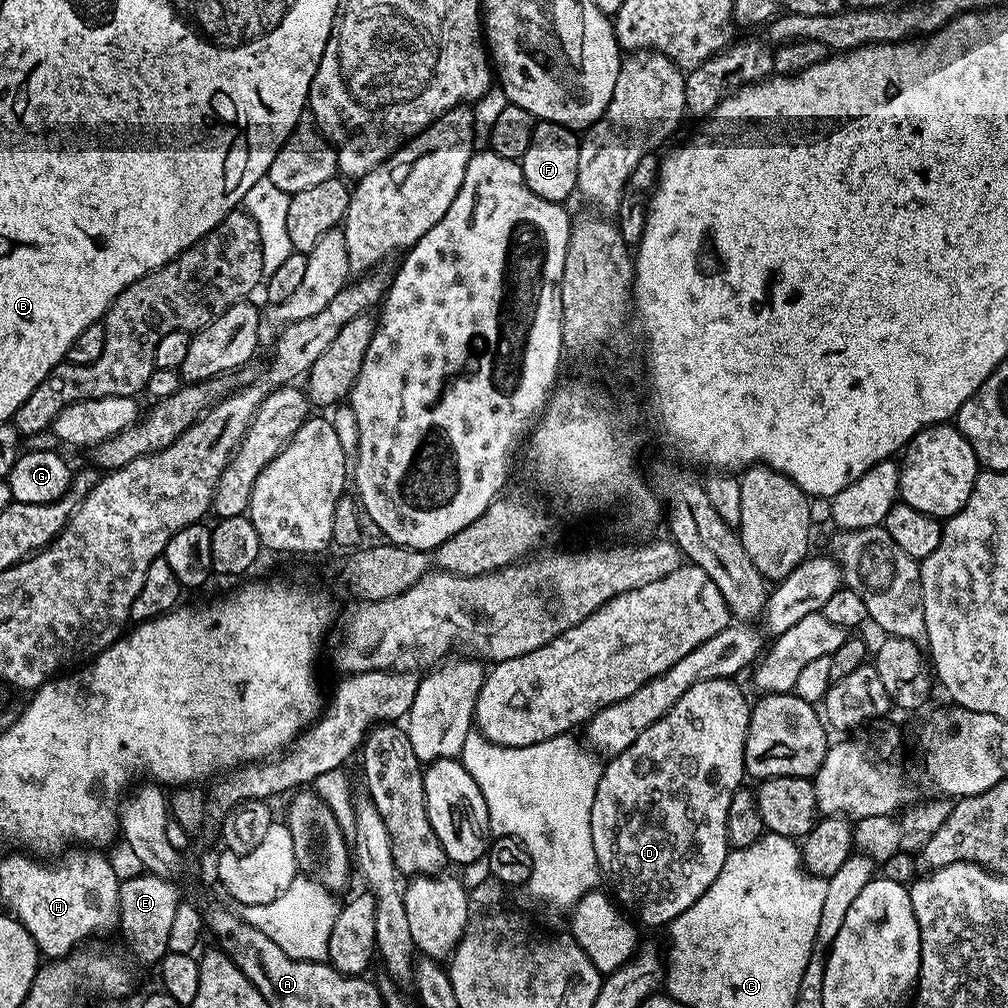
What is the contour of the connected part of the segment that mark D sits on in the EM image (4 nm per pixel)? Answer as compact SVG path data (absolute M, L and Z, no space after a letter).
M729 678L690 686L630 747L605 763L591 810L591 841L601 875L608 880L615 901L642 926L665 927L694 906L718 878L728 857L726 813L730 811L730 798L746 780L744 743L752 713L750 700L736 683Z

